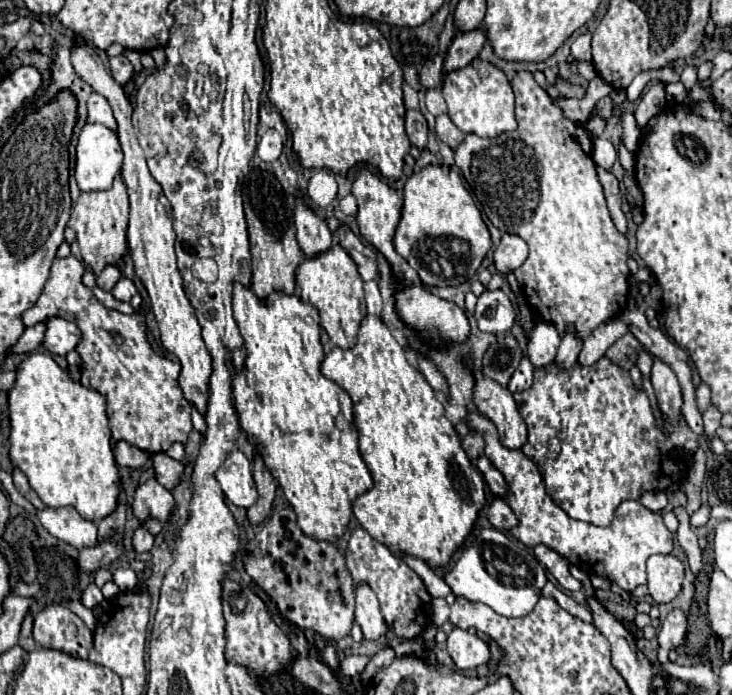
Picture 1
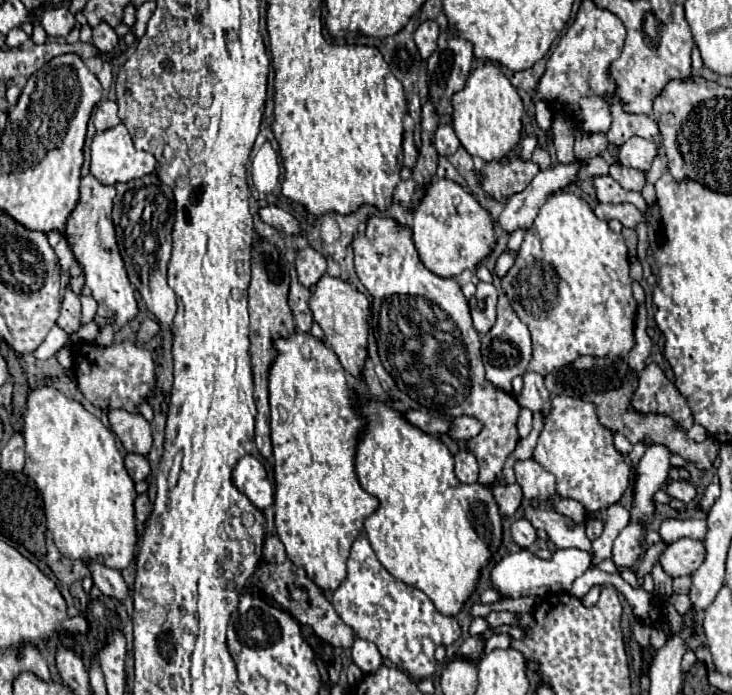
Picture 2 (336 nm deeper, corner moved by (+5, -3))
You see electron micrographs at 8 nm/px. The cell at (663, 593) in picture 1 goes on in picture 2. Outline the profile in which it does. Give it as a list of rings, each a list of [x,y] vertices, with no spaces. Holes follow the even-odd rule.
[[[681,538],[669,544],[669,548],[661,554],[659,564],[663,566],[667,576],[677,578],[677,576],[691,576],[697,570],[697,566],[701,566],[703,558],[705,548],[701,540]]]

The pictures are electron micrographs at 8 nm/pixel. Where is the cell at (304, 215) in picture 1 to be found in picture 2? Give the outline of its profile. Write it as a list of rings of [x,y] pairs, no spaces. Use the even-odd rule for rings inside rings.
[[[305,246],[301,250],[297,250],[297,260],[295,260],[295,268],[299,274],[299,282],[307,288],[315,286],[317,280],[325,274],[327,262],[323,258],[321,252],[313,250],[311,246]]]

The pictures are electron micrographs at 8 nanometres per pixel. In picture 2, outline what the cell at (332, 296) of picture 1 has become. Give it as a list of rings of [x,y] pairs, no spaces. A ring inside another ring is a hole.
[[[323,274],[321,280],[313,286],[309,308],[313,312],[313,320],[323,328],[325,342],[337,354],[341,366],[351,374],[359,376],[363,372],[363,364],[367,358],[367,316],[369,316],[369,302],[365,294],[359,294],[351,284],[343,282],[341,278],[333,278]]]

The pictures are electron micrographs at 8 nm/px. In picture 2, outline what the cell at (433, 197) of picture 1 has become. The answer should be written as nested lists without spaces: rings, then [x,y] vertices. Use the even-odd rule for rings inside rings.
[[[433,180],[423,190],[423,198],[411,208],[413,244],[421,262],[441,278],[455,278],[463,270],[473,270],[489,252],[495,238],[489,212],[453,180]]]

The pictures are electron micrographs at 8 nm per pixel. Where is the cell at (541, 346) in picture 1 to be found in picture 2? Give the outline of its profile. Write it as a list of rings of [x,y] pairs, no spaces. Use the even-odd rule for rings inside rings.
[[[525,372],[523,380],[525,380],[525,386],[517,396],[517,402],[533,412],[543,410],[547,416],[551,410],[551,396],[543,384],[543,376],[537,372]]]

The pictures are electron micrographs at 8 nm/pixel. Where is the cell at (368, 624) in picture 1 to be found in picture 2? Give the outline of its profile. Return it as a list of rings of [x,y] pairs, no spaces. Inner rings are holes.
[[[355,638],[353,642],[353,648],[351,648],[351,654],[353,654],[353,662],[365,672],[373,672],[377,670],[377,666],[383,664],[383,658],[377,650],[377,646],[369,640],[361,640],[361,638]]]

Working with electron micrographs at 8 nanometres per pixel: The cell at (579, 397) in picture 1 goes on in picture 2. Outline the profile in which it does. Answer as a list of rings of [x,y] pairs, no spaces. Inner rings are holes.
[[[565,394],[553,398],[553,408],[539,434],[533,458],[557,478],[559,496],[581,502],[589,512],[599,512],[619,502],[631,484],[631,466],[613,446],[613,432],[599,424],[597,406],[581,398]]]

